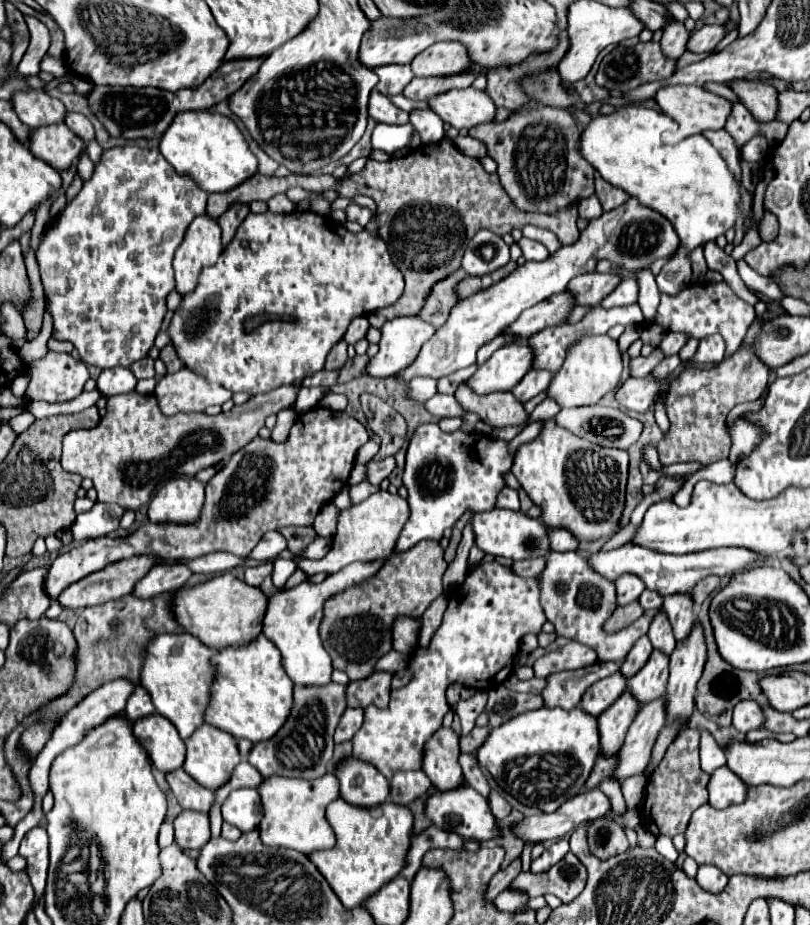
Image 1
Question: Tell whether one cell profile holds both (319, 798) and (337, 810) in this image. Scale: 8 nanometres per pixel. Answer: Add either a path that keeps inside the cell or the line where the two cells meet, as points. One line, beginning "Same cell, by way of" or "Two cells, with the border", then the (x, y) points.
Two cells, with the border (308, 856), (312, 851), (331, 849), (336, 844), (336, 836), (333, 829), (326, 821), (326, 807), (340, 797)

